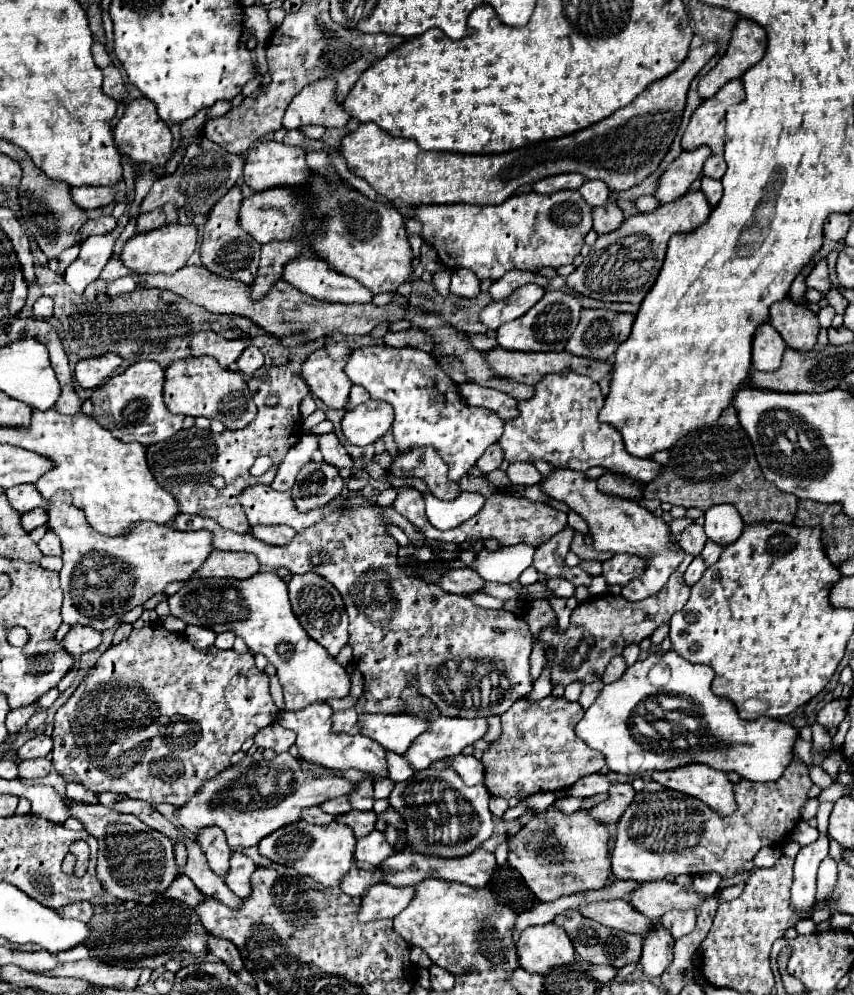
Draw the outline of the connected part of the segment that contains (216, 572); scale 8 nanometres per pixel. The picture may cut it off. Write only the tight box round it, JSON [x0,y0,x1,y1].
[193,551,261,579]

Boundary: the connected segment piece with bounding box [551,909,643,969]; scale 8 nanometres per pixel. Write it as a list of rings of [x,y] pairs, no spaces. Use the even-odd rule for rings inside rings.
[[[569,909],[565,913],[559,913],[551,923],[567,931],[567,935],[569,935],[573,947],[575,947],[575,953],[583,961],[587,961],[587,963],[593,963],[593,965],[611,965],[615,969],[621,969],[625,965],[639,963],[639,959],[641,959],[643,937],[637,937],[637,935],[629,935],[627,937],[627,933],[623,933],[619,929],[609,929],[609,927],[605,927],[605,925],[589,919],[589,917],[583,917],[575,909]]]

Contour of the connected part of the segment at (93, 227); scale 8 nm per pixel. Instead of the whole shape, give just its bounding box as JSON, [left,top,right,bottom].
[79,217,117,239]

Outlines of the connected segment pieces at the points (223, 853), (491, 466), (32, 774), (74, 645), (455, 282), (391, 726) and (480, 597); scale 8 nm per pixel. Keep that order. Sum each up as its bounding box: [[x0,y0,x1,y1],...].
[[195,827,231,877],[477,443,503,473],[19,757,51,779],[63,625,101,655],[451,269,481,299],[359,713,427,755],[469,593,503,609]]

